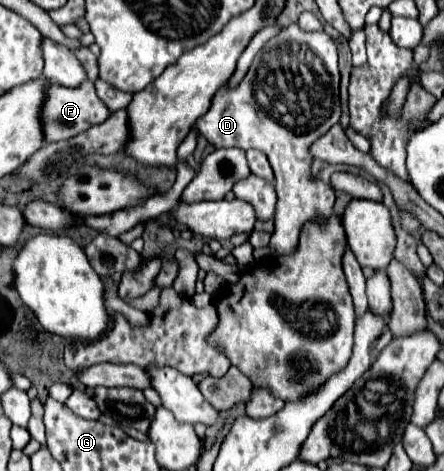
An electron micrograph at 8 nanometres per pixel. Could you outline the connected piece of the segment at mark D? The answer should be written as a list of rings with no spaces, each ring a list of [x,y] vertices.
[[[290,26],[288,30],[292,30],[288,32],[288,40],[296,40],[310,46],[310,50],[324,62],[326,66],[324,80],[316,78],[312,84],[304,84],[302,88],[296,88],[294,84],[296,74],[292,74],[288,68],[282,68],[282,66],[276,66],[276,68],[268,66],[270,50],[278,46],[278,44],[268,44],[256,56],[250,72],[244,76],[238,88],[228,90],[228,84],[222,86],[220,92],[214,96],[210,110],[196,122],[200,134],[208,142],[212,142],[216,148],[236,146],[246,150],[248,146],[248,148],[262,150],[268,156],[276,176],[276,194],[278,194],[276,216],[274,216],[276,230],[270,238],[270,248],[274,250],[276,256],[288,256],[294,252],[304,224],[326,222],[332,216],[334,190],[332,186],[312,176],[310,172],[312,158],[308,148],[310,148],[310,142],[326,134],[330,126],[336,124],[340,118],[340,98],[338,98],[340,74],[338,74],[338,52],[336,52],[334,40],[324,30],[302,32],[296,26]]]

